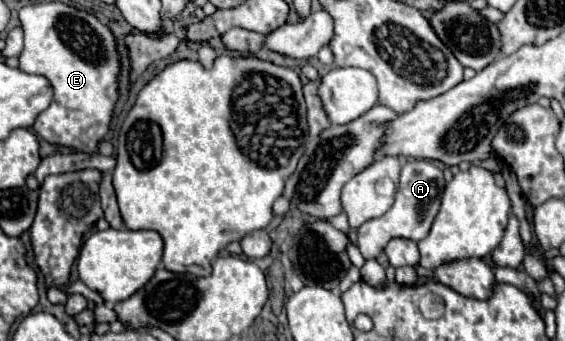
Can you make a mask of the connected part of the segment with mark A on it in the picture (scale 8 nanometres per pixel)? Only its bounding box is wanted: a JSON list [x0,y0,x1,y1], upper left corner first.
[356,160,444,258]

